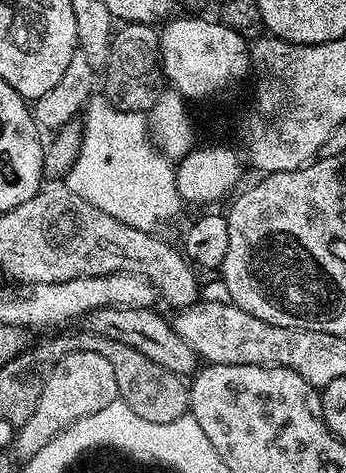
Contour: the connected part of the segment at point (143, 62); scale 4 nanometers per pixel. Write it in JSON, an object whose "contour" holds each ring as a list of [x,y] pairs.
{"contour":[[[129,23],[120,28],[111,37],[111,52],[105,68],[105,95],[119,110],[150,112],[157,98],[155,82],[161,79],[159,31],[150,23]]]}

